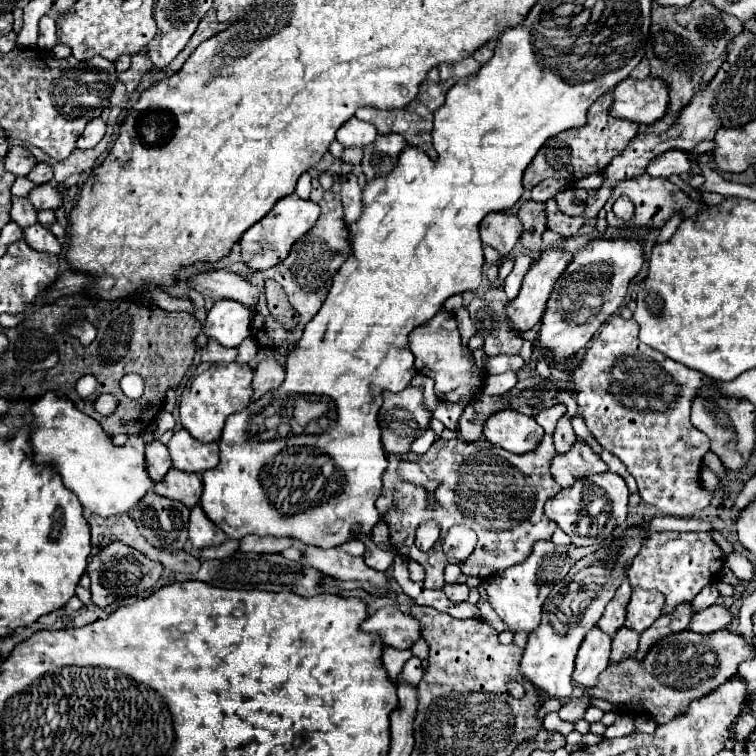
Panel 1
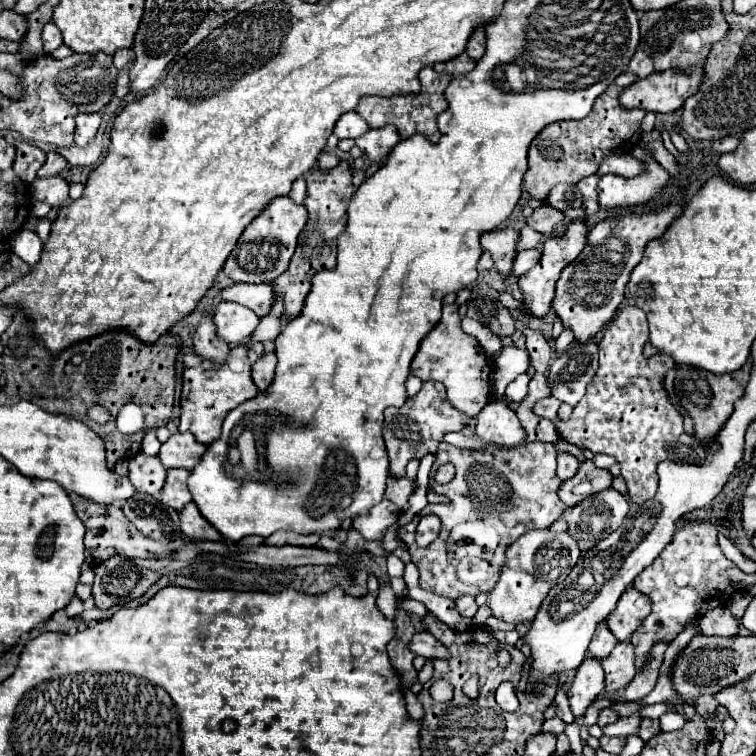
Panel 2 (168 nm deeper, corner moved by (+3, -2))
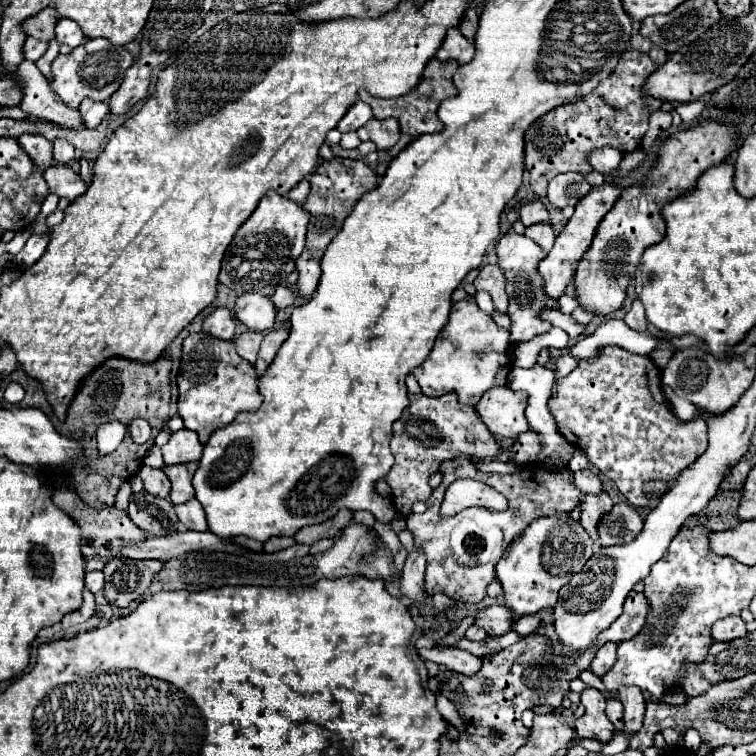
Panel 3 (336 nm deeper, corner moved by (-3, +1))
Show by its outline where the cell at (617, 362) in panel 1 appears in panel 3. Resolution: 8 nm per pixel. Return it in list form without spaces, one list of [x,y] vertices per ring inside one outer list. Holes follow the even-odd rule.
[[[606,347],[598,357],[580,361],[580,365],[566,377],[556,381],[556,393],[550,399],[550,413],[560,433],[580,451],[584,451],[590,463],[612,479],[618,491],[634,507],[648,507],[650,499],[644,495],[644,483],[648,481],[672,481],[686,467],[690,467],[708,446],[708,425],[702,419],[680,421],[672,411],[660,387],[660,369],[650,357],[632,355],[620,347]]]

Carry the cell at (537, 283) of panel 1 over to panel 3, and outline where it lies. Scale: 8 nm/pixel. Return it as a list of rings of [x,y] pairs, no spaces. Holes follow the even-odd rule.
[[[604,181],[600,187],[592,187],[590,193],[576,205],[576,211],[574,215],[570,217],[570,221],[566,223],[566,227],[562,229],[562,233],[556,237],[556,243],[552,247],[552,251],[542,259],[542,263],[538,265],[538,271],[540,275],[544,277],[546,285],[546,295],[552,295],[552,297],[560,297],[568,283],[572,281],[574,273],[576,273],[576,267],[578,267],[578,261],[582,259],[582,255],[588,251],[588,247],[592,245],[592,239],[596,235],[596,229],[600,225],[600,221],[604,219],[604,215],[612,209],[612,205],[616,203],[616,199],[620,197],[620,189],[612,183],[612,181]]]

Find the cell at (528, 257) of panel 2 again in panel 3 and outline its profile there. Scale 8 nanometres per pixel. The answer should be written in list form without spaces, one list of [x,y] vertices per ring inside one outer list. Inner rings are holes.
[[[534,223],[534,225],[526,227],[524,235],[530,237],[532,241],[536,241],[546,253],[552,249],[552,243],[554,243],[554,231],[552,231],[550,223]]]

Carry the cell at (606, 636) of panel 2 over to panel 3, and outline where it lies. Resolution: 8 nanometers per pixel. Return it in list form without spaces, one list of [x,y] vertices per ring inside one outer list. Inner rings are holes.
[[[606,643],[594,657],[592,665],[590,665],[590,671],[596,675],[596,677],[604,677],[608,673],[608,669],[612,667],[612,663],[616,663],[616,647],[614,643]]]

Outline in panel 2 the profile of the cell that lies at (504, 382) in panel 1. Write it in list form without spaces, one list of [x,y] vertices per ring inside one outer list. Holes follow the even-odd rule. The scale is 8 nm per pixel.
[[[520,374],[514,382],[510,382],[508,388],[506,388],[508,400],[514,402],[514,404],[522,402],[524,396],[526,396],[526,392],[528,392],[528,382],[530,382],[530,376],[528,374]]]

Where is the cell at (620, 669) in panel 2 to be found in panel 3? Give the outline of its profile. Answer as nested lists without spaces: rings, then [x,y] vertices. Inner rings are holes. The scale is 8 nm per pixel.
[[[622,687],[618,691],[618,699],[624,705],[624,727],[622,733],[624,735],[634,735],[642,729],[642,717],[644,717],[644,709],[646,709],[646,701],[642,697],[642,691],[638,687]]]

